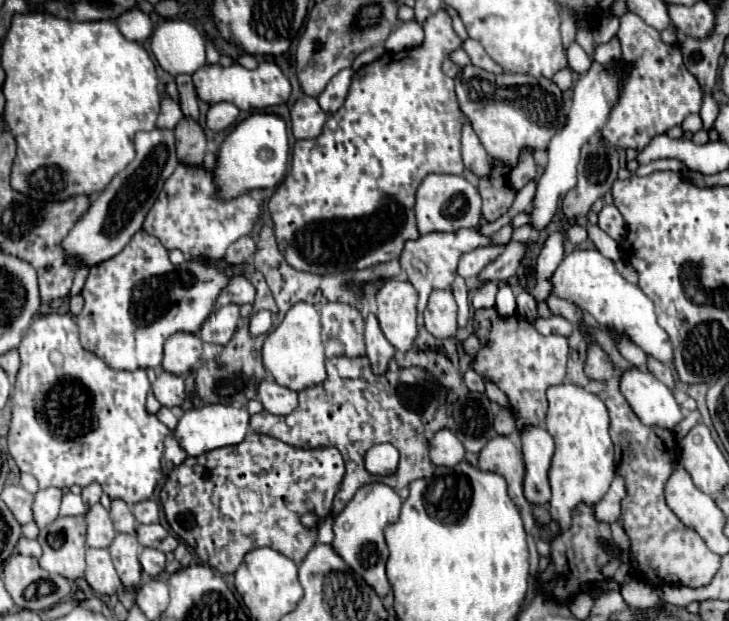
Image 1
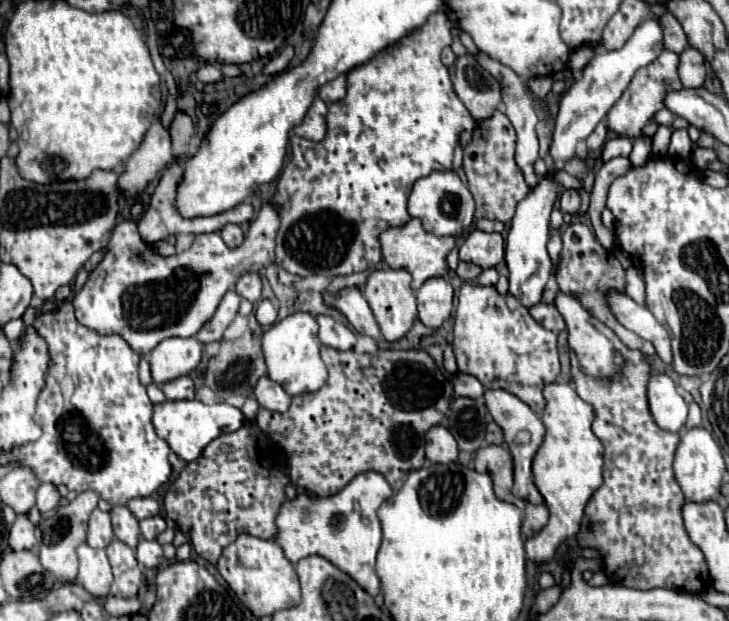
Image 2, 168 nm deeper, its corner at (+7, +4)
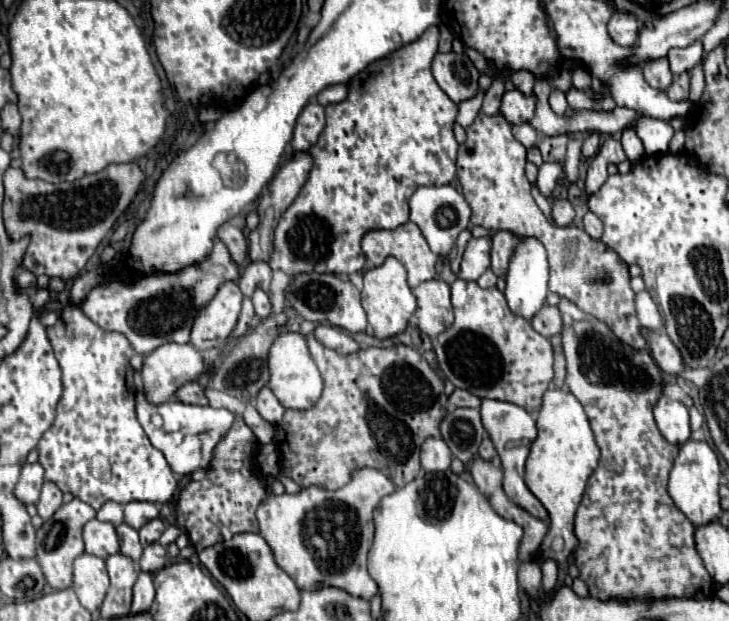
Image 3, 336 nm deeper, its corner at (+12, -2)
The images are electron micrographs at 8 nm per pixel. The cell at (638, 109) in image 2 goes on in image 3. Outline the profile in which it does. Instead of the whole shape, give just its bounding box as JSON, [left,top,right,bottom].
[644,58,674,90]

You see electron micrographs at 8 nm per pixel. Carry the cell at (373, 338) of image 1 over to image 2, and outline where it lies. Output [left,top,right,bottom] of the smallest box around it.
[331,288,379,338]

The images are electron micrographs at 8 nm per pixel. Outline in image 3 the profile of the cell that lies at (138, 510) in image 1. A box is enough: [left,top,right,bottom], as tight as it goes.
[124,502,158,530]

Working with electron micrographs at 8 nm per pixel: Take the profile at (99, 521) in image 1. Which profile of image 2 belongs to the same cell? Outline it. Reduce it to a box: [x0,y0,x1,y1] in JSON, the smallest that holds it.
[87,508,113,548]

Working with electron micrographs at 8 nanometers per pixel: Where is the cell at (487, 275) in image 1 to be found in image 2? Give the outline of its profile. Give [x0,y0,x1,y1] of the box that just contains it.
[457,262,481,282]

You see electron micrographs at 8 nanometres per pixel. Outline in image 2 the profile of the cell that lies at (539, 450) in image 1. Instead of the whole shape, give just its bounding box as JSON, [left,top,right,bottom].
[485,390,545,504]

